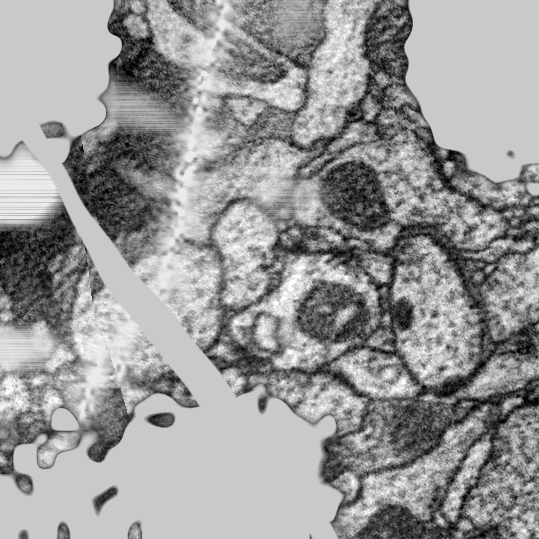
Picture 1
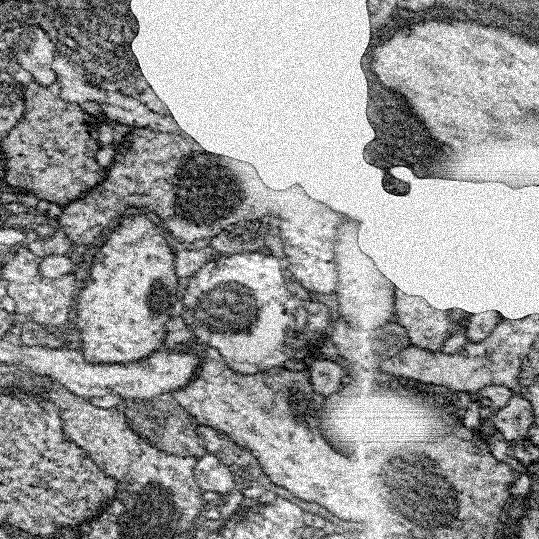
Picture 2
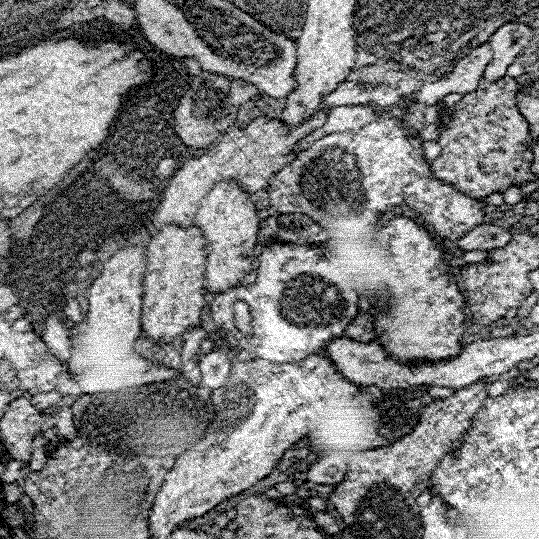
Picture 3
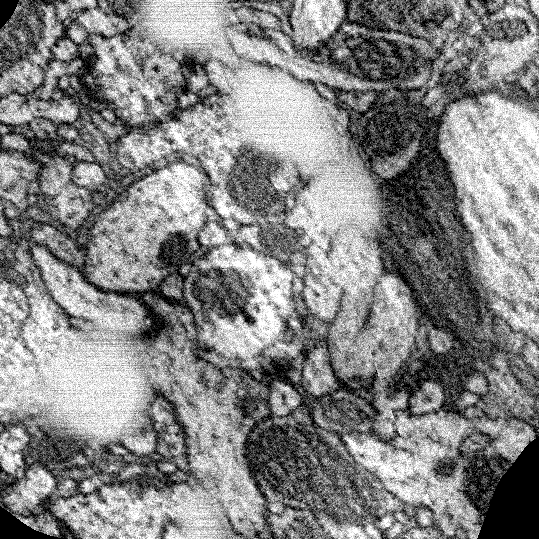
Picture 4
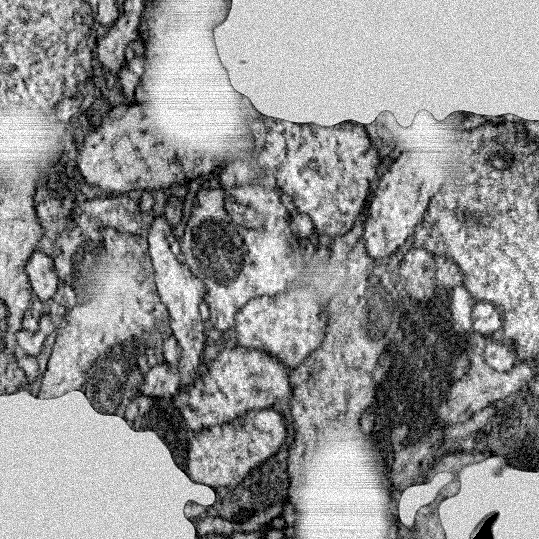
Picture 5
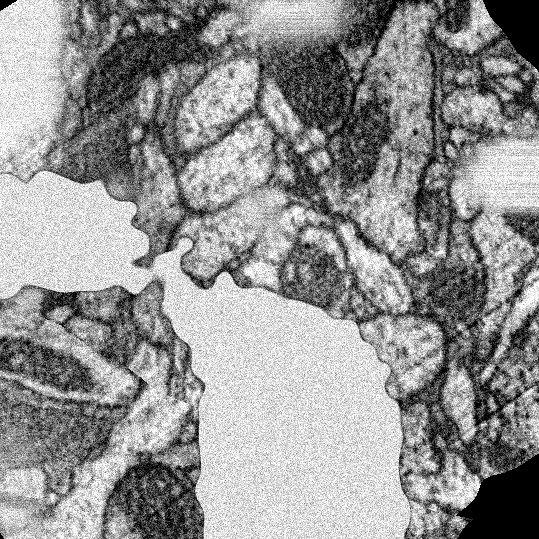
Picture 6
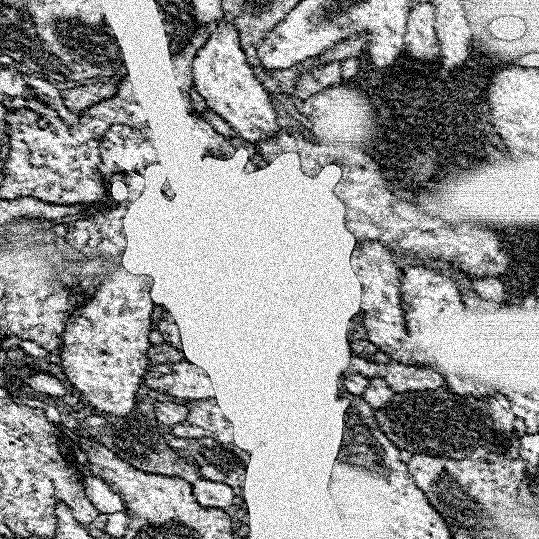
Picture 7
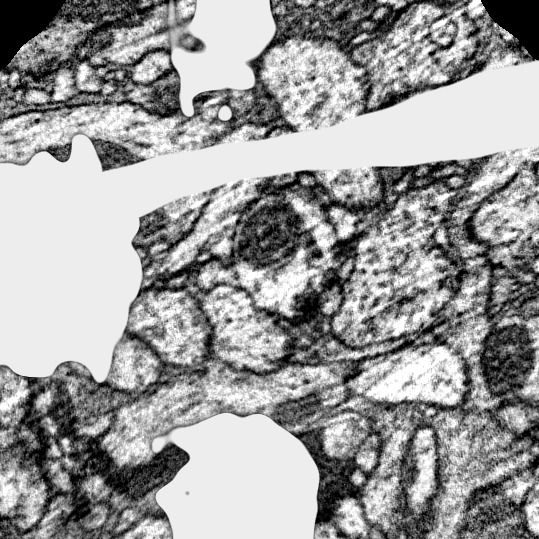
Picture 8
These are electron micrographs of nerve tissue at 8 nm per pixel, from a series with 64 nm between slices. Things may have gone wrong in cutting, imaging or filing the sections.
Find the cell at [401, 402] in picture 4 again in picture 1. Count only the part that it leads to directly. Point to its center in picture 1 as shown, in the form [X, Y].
[61, 355]

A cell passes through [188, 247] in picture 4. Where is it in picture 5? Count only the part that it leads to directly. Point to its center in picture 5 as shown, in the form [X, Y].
[151, 146]

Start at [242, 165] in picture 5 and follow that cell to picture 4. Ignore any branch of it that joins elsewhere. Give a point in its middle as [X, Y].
[213, 235]

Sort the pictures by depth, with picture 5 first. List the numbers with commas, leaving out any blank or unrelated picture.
5, 8, 7, 6, 1, 3, 2, 4

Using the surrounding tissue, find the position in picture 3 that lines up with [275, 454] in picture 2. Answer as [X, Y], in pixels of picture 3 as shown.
[264, 446]

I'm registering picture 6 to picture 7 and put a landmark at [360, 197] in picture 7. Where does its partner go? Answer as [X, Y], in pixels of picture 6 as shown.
[151, 216]

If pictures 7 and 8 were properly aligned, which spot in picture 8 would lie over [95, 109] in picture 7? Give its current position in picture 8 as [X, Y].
[485, 294]

